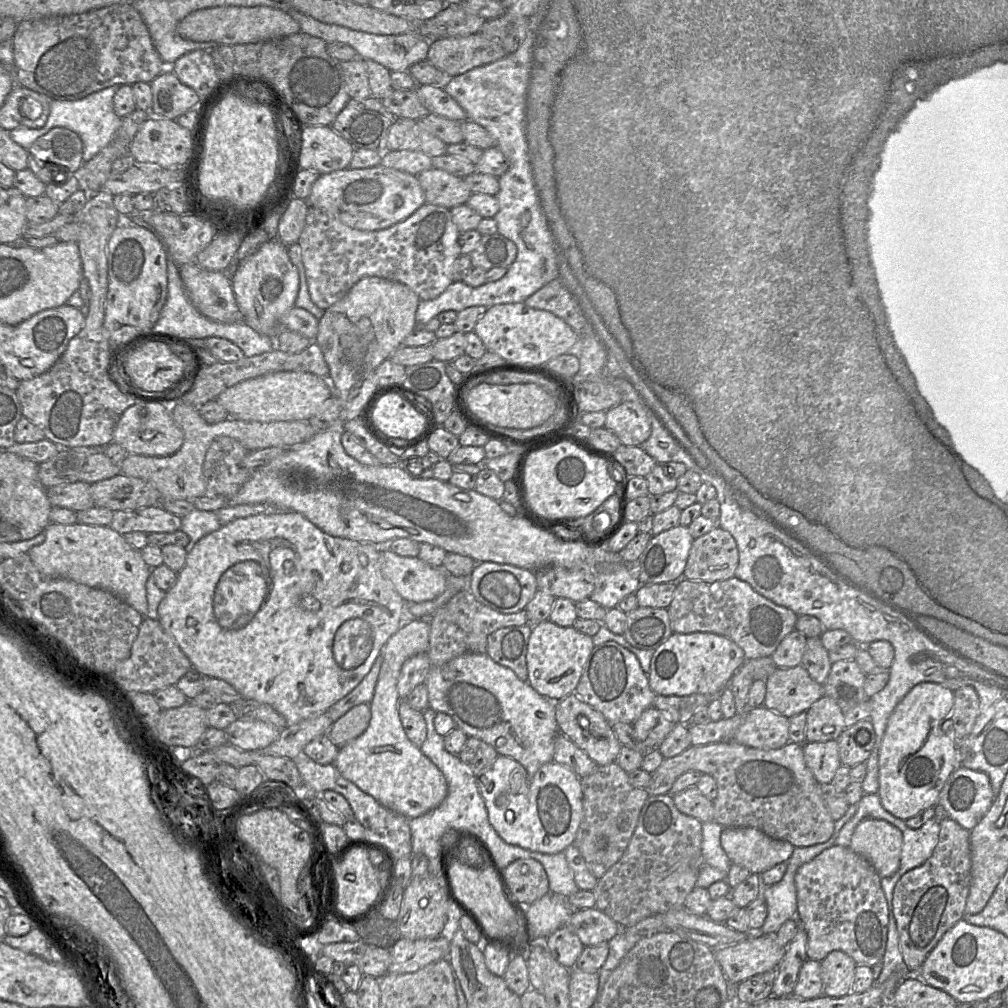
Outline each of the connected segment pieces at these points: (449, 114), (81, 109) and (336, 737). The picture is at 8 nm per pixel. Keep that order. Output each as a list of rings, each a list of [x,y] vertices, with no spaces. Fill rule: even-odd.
[[[417,85],[416,92],[429,113],[463,122],[467,114],[441,85]]]
[[[120,86],[107,87],[79,100],[52,100],[50,113],[43,127],[19,126],[10,131],[10,137],[14,142],[28,150],[39,137],[46,134],[50,129],[64,127],[78,134],[83,143],[83,162],[88,162],[110,143],[122,124],[122,118],[116,115],[113,107],[113,97]]]
[[[360,704],[349,710],[344,716],[332,723],[326,736],[338,748],[362,735],[371,719],[369,704]]]

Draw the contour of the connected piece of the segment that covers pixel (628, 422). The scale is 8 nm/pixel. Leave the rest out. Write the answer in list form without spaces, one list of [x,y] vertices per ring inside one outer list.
[[[622,401],[605,411],[604,427],[626,446],[641,446],[651,434],[651,424],[640,404]]]

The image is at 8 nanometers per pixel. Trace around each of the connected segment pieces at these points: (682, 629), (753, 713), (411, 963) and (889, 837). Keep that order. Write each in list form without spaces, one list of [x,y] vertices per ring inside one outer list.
[[[732,577],[729,580],[705,583],[681,578],[676,582],[674,597],[667,608],[673,633],[712,633],[726,637],[744,652],[746,660],[771,657],[782,640],[793,630],[799,616],[792,610],[778,606],[757,593],[748,583]]]
[[[764,705],[750,709],[732,741],[758,749],[779,749],[790,742],[790,718]]]
[[[446,936],[419,940],[401,937],[390,951],[391,965],[387,973],[412,973],[433,961],[448,959],[449,940]]]
[[[867,818],[856,827],[850,849],[867,859],[880,878],[892,876],[899,868],[902,832],[891,823]]]

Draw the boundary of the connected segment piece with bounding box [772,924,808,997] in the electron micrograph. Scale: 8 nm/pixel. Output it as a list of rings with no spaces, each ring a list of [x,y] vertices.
[[[799,926],[793,939],[786,946],[785,954],[777,966],[777,975],[772,986],[772,996],[793,995],[799,970],[807,958],[807,934]]]

